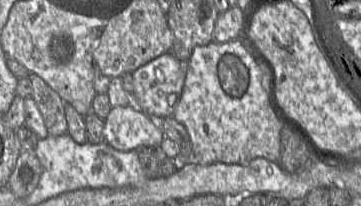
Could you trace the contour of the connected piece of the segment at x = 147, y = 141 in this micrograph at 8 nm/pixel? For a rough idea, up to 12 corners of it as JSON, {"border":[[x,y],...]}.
{"border":[[130,105],[113,107],[104,141],[123,152],[160,146],[165,135]]}

